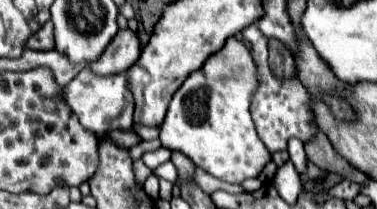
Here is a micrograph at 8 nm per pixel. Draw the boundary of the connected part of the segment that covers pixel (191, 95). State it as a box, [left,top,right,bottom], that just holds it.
[160,37,272,183]

